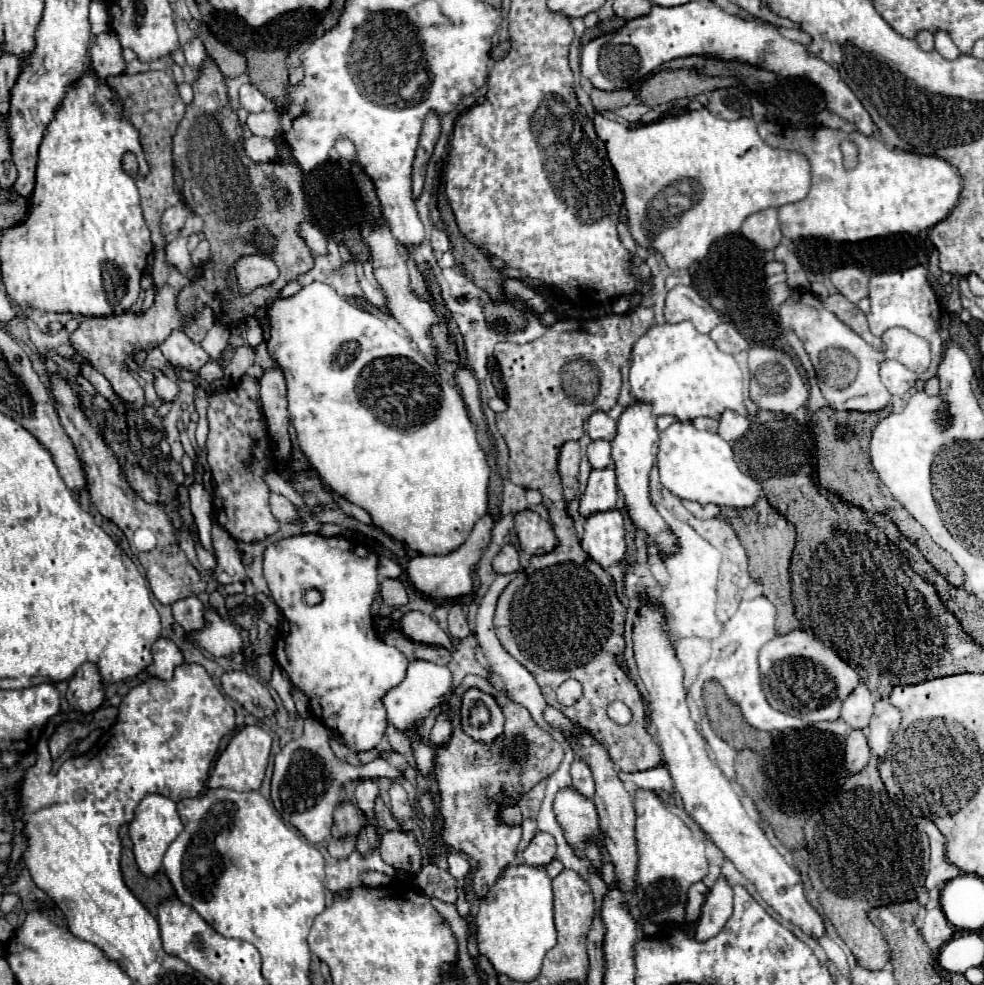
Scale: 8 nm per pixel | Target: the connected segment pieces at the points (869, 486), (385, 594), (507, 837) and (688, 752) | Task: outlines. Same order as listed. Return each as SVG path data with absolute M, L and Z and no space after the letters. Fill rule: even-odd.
M824 407L816 413L812 413L812 429L816 433L816 449L818 449L818 481L824 489L838 493L844 501L860 507L866 513L888 515L896 523L900 533L908 541L916 543L916 547L922 551L926 561L930 565L934 565L946 577L948 583L952 583L956 587L962 587L964 571L958 567L958 563L944 549L940 549L930 539L926 529L890 495L888 487L878 479L878 473L874 471L872 463L870 463L868 445L870 445L872 431L874 431L874 427L880 419L890 415L890 411L892 411L892 407L884 407L884 409L872 411L872 413L834 411L832 407Z
M384 579L380 583L380 595L382 595L382 601L392 607L400 607L408 603L406 589L398 579Z
M466 675L462 683L448 695L448 717L452 719L454 735L444 747L436 747L434 757L434 777L442 797L442 841L464 855L478 859L480 867L474 873L472 883L474 893L484 897L486 891L490 891L490 887L496 883L498 875L514 861L518 843L522 839L522 829L504 825L498 817L498 809L502 805L516 803L522 793L530 791L538 781L552 775L562 763L564 751L530 719L530 713L522 705L510 701L506 691L494 689L490 681L480 675ZM470 687L490 693L506 717L506 729L502 737L494 741L494 745L480 745L462 731L460 697Z
M646 605L640 609L634 623L634 653L640 679L648 689L650 721L658 731L658 745L672 773L676 793L684 803L684 811L700 825L700 829L716 843L716 847L722 849L726 859L732 861L734 867L754 883L760 897L776 913L780 913L792 925L798 925L806 935L814 939L822 937L826 933L824 921L806 899L798 871L786 863L778 849L768 841L766 833L746 813L738 793L706 753L704 741L696 731L696 725L690 719L690 711L686 707L686 691L682 683L684 673L680 661L674 653L674 647L670 645L670 639L662 631L660 607Z

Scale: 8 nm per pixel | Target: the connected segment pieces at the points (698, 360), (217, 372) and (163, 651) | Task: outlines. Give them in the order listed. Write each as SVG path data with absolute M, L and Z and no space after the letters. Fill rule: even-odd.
M686 321L676 325L672 323L654 325L642 337L636 339L630 351L630 359L632 359L629 370L630 395L634 397L634 401L650 403L654 417L672 415L678 421L688 421L696 417L720 419L720 415L728 409L748 417L748 411L744 405L744 394L749 394L750 387L749 380L744 375L748 367L747 351L748 349L744 349L738 353L724 353L708 335L698 333L694 325Z
M208 361L208 363L198 371L198 375L210 383L210 381L214 381L214 379L220 379L220 377L222 377L222 369L220 369L220 365L218 365L218 363Z
M160 637L152 645L152 657L154 657L154 663L148 667L148 673L160 679L170 679L172 671L184 663L184 655L180 647L174 641L164 639L164 637Z

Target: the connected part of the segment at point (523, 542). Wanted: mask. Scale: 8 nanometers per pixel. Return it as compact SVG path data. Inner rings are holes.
M530 509L516 513L514 527L516 527L516 533L518 533L520 549L524 549L524 553L528 553L528 555L548 553L558 543L556 535L552 531L552 525Z

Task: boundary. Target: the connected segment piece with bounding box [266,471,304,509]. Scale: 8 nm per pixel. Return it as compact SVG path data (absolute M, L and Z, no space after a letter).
M268 471L268 473L266 473L266 485L270 487L270 491L284 495L284 497L286 497L288 501L292 501L296 507L304 509L304 499L302 499L302 497L292 489L292 485L290 485L286 479L282 479L276 471Z

